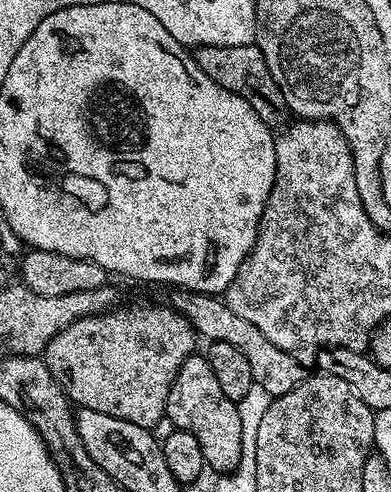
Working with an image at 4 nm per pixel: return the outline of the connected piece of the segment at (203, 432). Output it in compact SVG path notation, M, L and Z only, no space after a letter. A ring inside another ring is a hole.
M195 352L179 368L167 396L165 417L176 429L191 432L195 440L199 440L199 448L203 448L205 464L210 471L232 472L240 466L245 450L237 403L223 396L223 388L219 380L215 380L215 372L211 372L211 364L204 353Z

